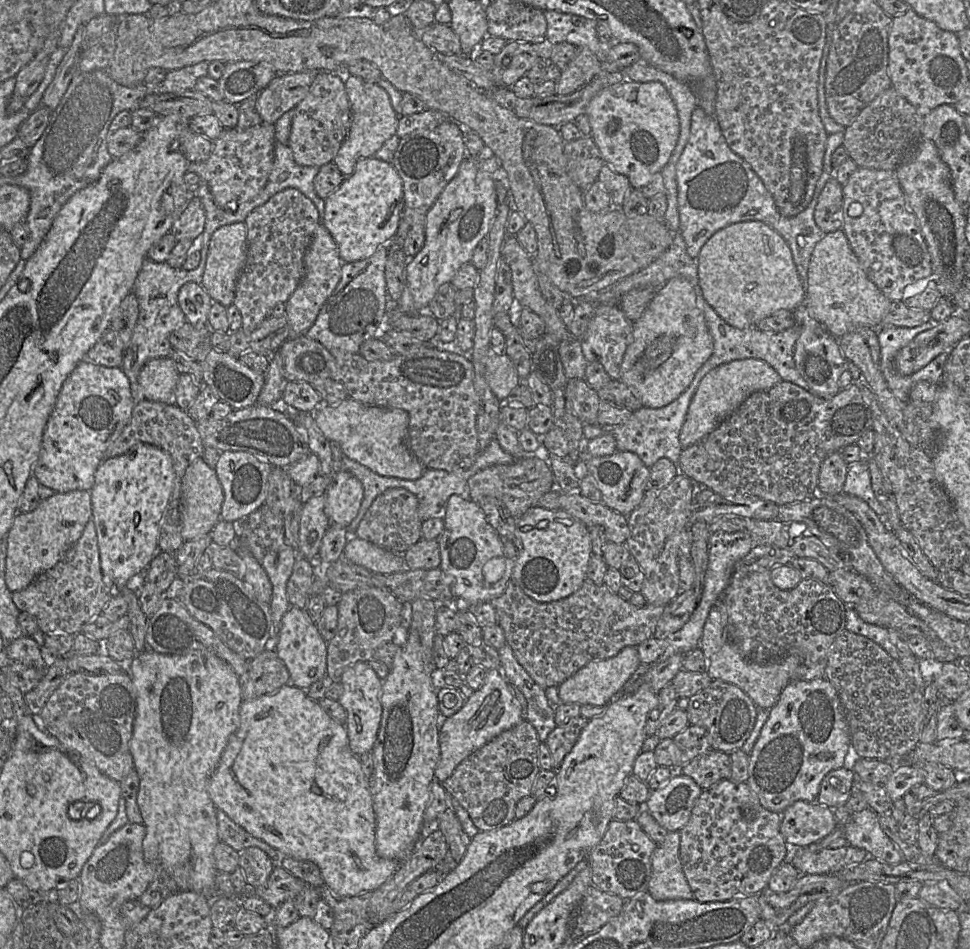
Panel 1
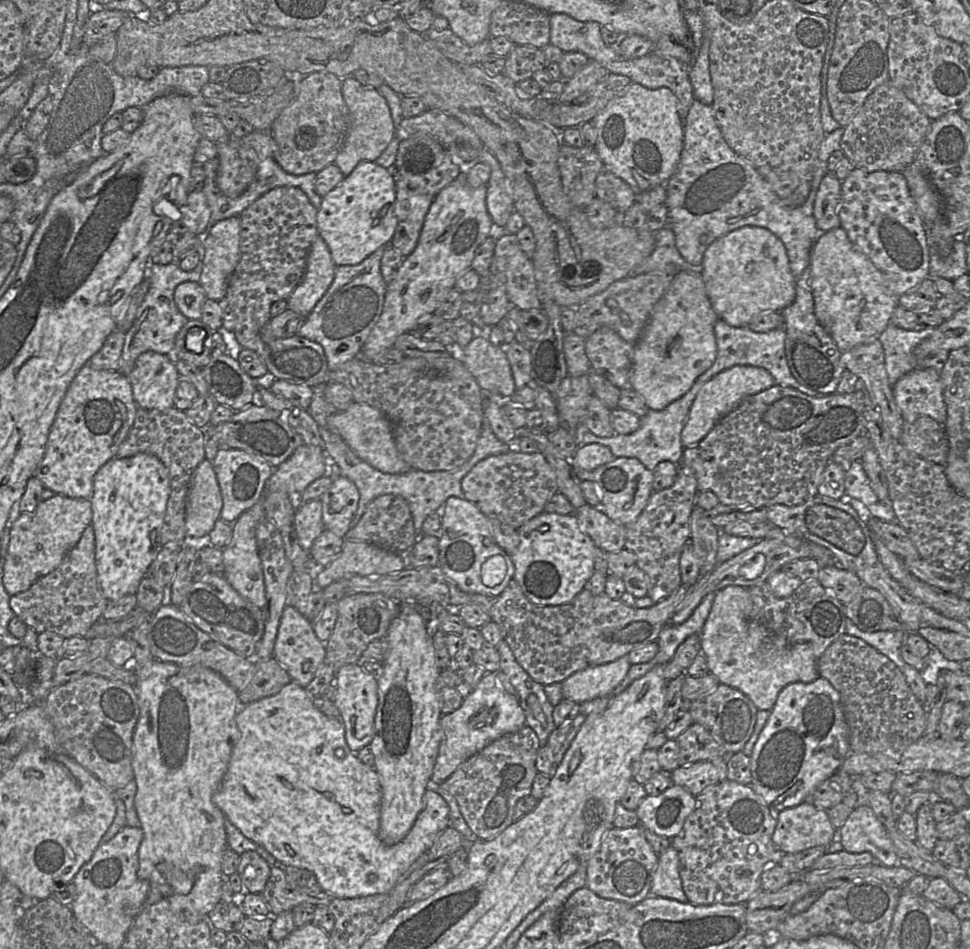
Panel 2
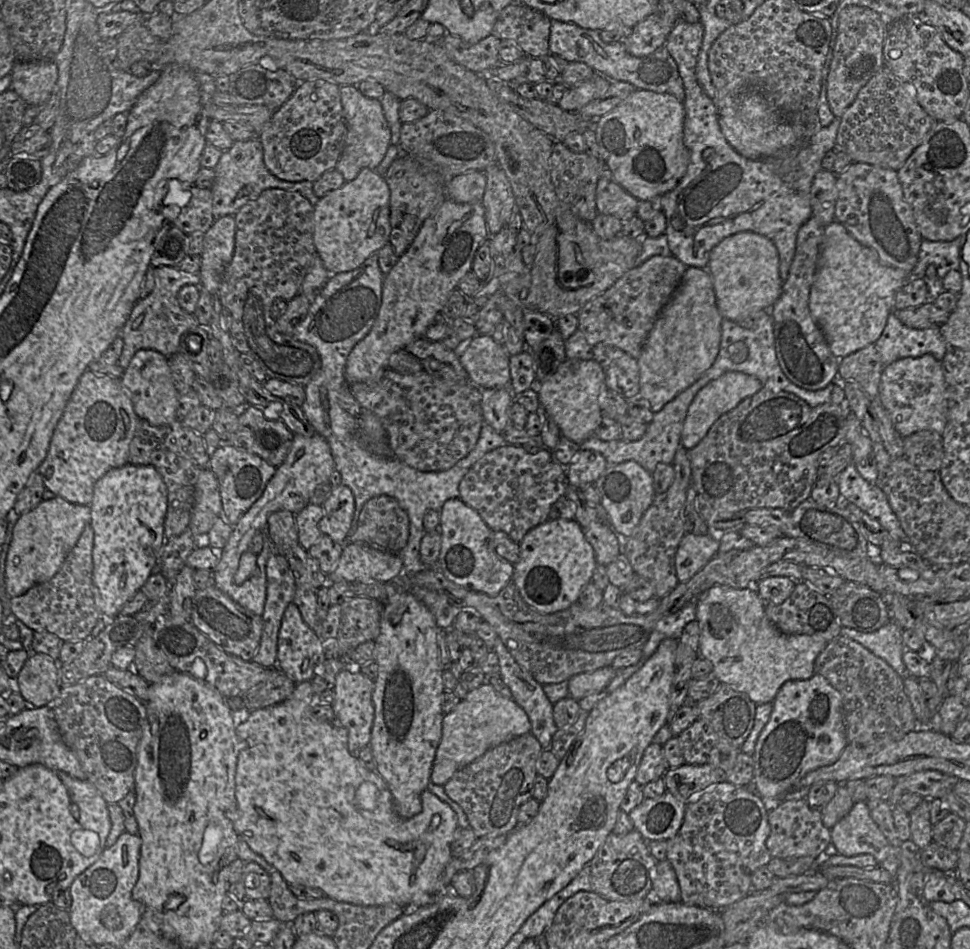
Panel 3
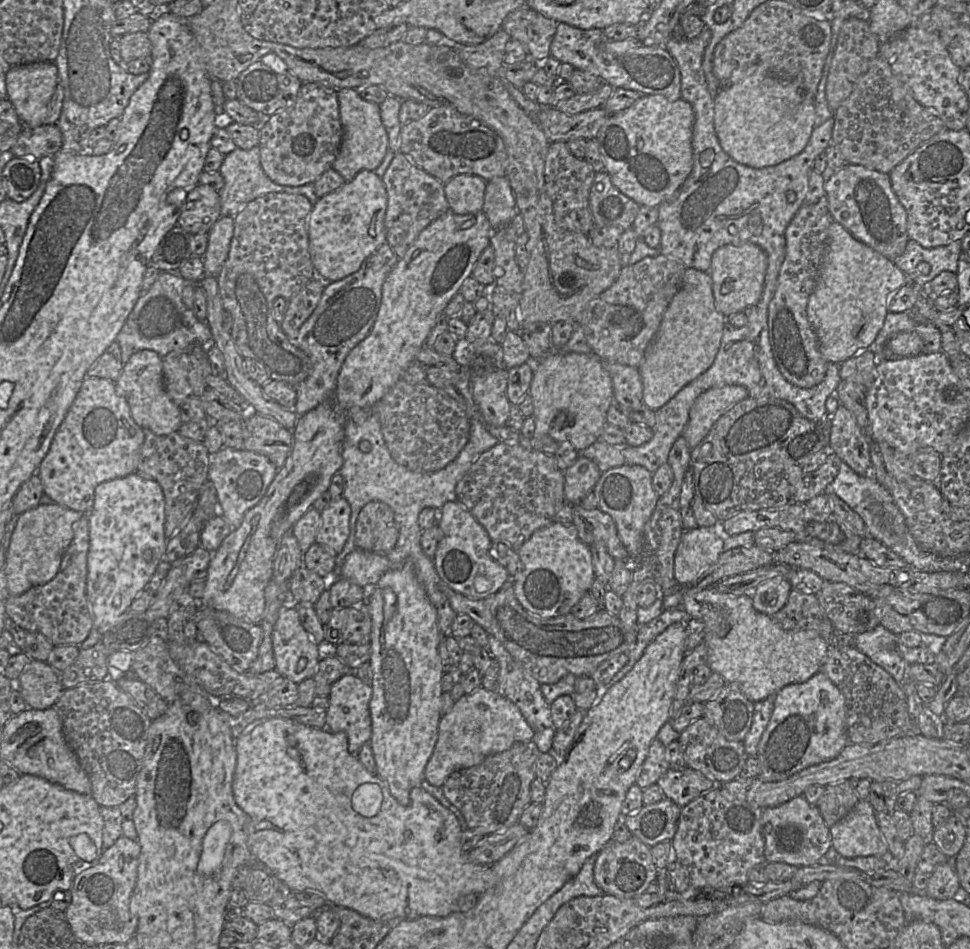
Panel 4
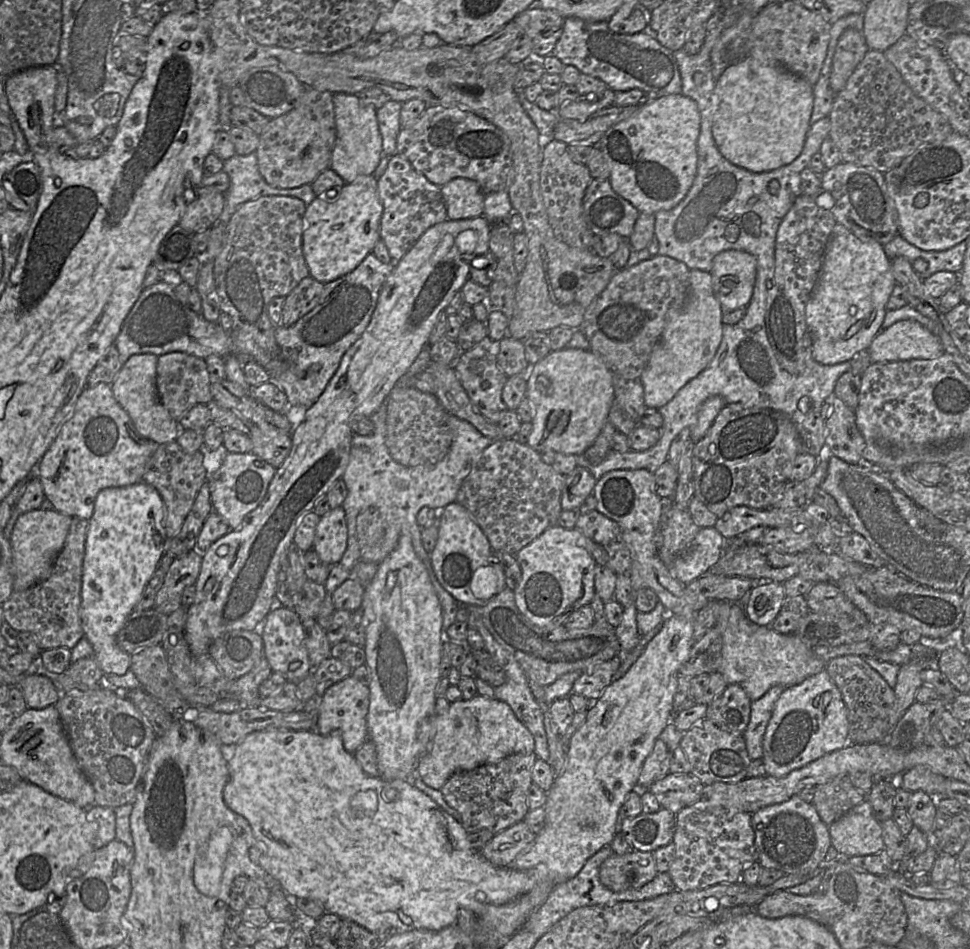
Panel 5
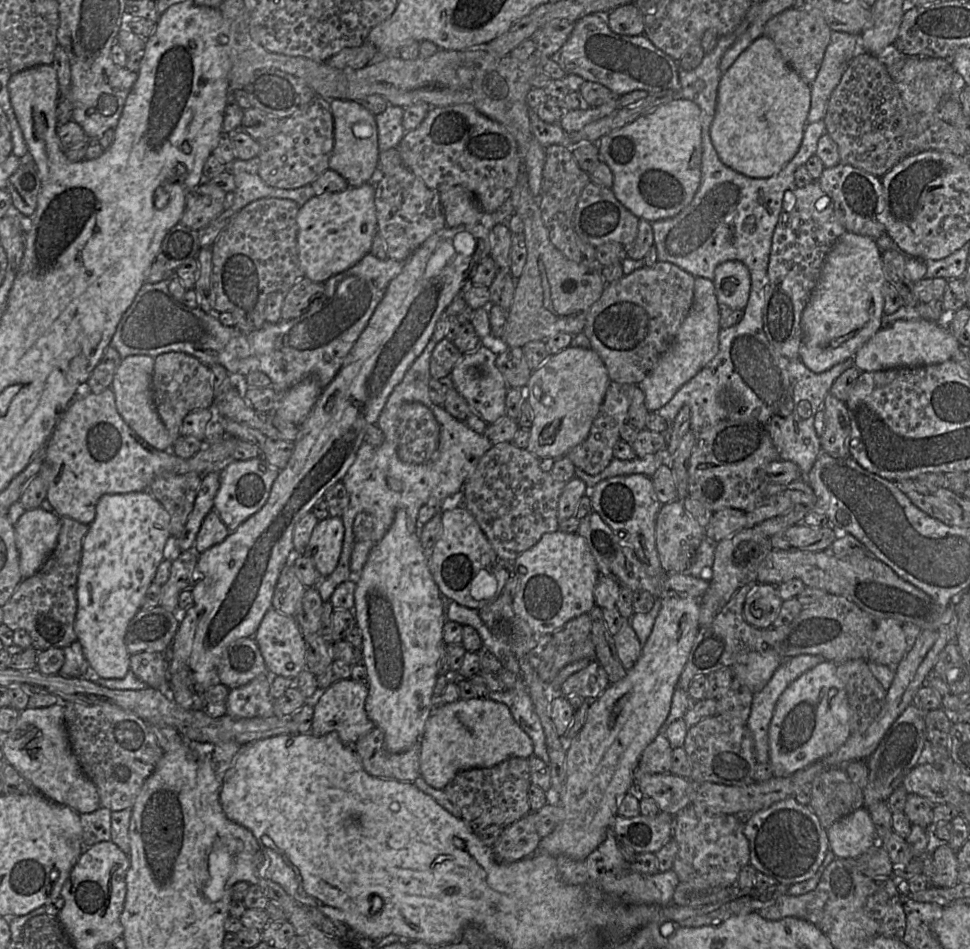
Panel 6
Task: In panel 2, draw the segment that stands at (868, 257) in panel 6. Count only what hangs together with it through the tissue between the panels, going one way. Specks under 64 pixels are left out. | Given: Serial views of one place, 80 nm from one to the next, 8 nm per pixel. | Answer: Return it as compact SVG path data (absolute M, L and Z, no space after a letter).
M842 227L822 232L811 251L809 272L815 315L842 353L855 346L879 339L881 333L890 324L899 296L890 288L886 276L852 244Z

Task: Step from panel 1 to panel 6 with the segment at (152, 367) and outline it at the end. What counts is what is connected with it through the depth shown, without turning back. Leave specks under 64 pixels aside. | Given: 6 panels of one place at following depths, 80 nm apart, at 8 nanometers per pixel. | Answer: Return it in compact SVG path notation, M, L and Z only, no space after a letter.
M131 355L123 359L117 368L111 389L118 413L129 428L142 440L160 451L172 451L174 440L161 421L153 399L152 374L155 358L148 355Z

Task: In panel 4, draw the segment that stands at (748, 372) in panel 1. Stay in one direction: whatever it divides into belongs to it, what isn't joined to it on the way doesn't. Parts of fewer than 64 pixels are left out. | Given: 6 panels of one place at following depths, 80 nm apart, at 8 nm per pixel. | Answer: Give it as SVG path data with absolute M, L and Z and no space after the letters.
M741 385L715 387L699 395L691 407L688 423L682 432L688 447L695 448L727 410L747 397L748 389Z

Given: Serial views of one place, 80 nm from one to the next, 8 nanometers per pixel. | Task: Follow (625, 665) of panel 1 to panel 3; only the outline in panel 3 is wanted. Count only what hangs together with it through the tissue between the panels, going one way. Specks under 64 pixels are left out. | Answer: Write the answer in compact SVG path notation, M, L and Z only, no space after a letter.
M611 665L574 675L568 679L569 696L579 701L586 696L604 691L616 675L617 671Z

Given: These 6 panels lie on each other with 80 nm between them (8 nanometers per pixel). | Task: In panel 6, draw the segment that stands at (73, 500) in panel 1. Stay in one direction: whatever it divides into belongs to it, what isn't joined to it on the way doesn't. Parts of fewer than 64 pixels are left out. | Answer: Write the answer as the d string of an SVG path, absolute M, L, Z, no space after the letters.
M42 507L27 510L14 526L23 579L35 575L54 551L61 529L60 517Z

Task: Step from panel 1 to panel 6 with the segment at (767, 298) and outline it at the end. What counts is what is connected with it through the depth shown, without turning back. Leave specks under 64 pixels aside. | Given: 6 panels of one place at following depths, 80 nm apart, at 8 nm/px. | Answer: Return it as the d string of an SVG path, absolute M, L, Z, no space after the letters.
M741 261L723 262L715 269L714 287L720 306L743 310L751 291L750 271Z

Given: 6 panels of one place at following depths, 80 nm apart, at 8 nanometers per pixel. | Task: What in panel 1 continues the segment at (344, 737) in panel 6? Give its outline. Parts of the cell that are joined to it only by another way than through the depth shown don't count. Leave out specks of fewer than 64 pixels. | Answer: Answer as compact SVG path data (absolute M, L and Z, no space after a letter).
M361 661L346 667L339 682L343 686L343 693L338 702L347 713L346 729L350 750L356 755L371 752L381 722L383 680L378 677L368 662Z

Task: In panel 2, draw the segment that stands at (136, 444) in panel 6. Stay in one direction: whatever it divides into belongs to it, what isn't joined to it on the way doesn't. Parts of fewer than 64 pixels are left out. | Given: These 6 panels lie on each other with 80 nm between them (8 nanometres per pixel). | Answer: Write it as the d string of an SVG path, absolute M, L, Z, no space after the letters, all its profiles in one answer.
M85 364L60 403L48 434L44 457L34 476L55 494L91 500L94 476L107 461L116 457L134 423L137 408L131 384L124 374L96 370Z

